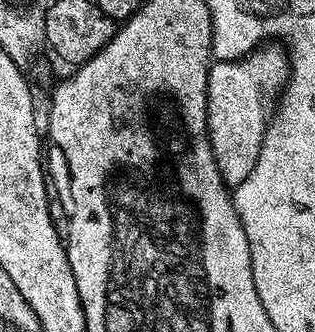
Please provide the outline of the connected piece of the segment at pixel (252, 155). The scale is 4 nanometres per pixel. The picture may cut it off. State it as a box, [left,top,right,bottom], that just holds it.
[207,45,291,189]

